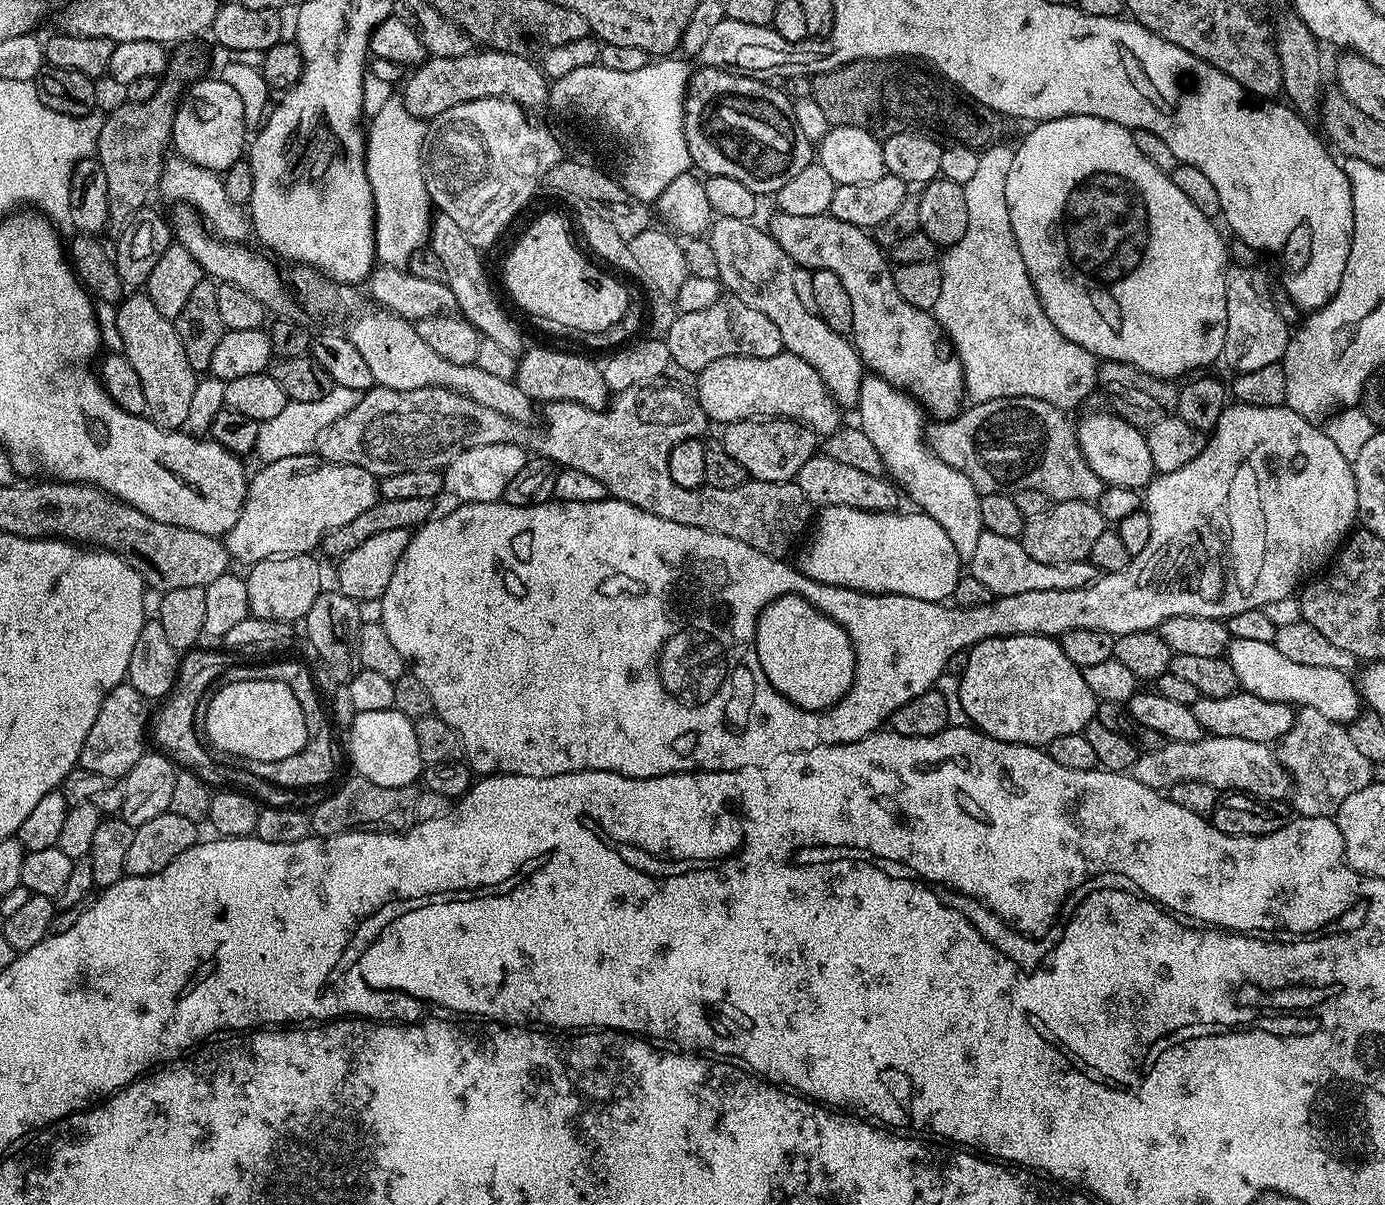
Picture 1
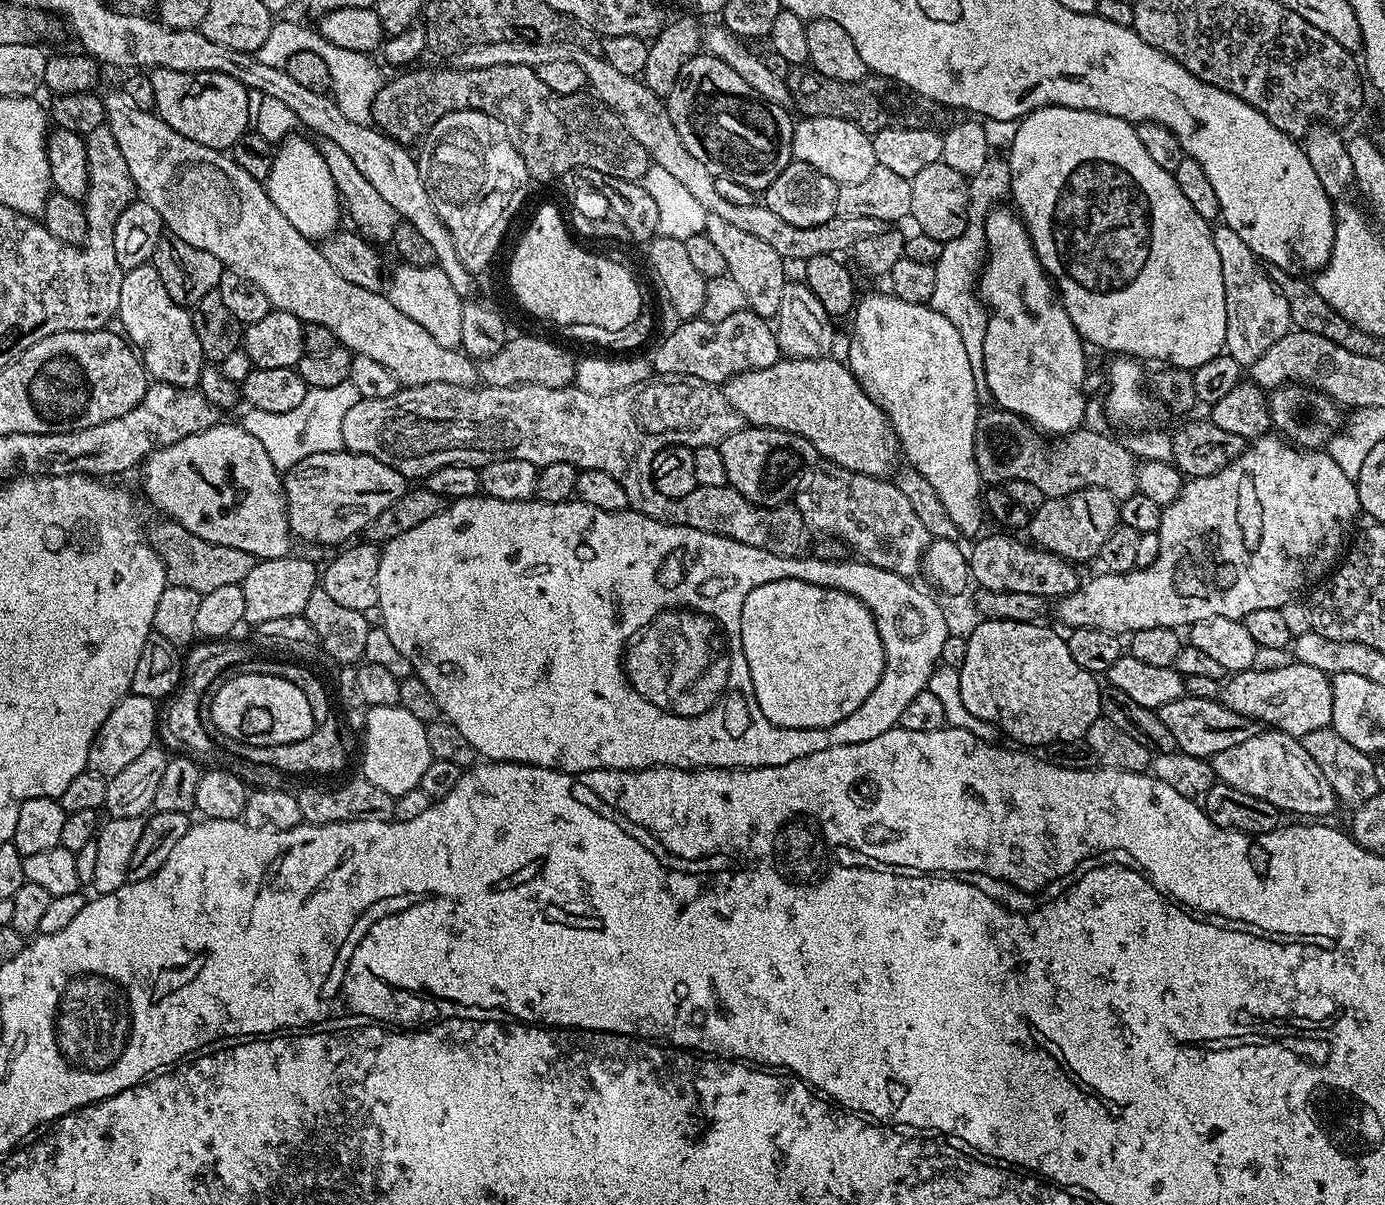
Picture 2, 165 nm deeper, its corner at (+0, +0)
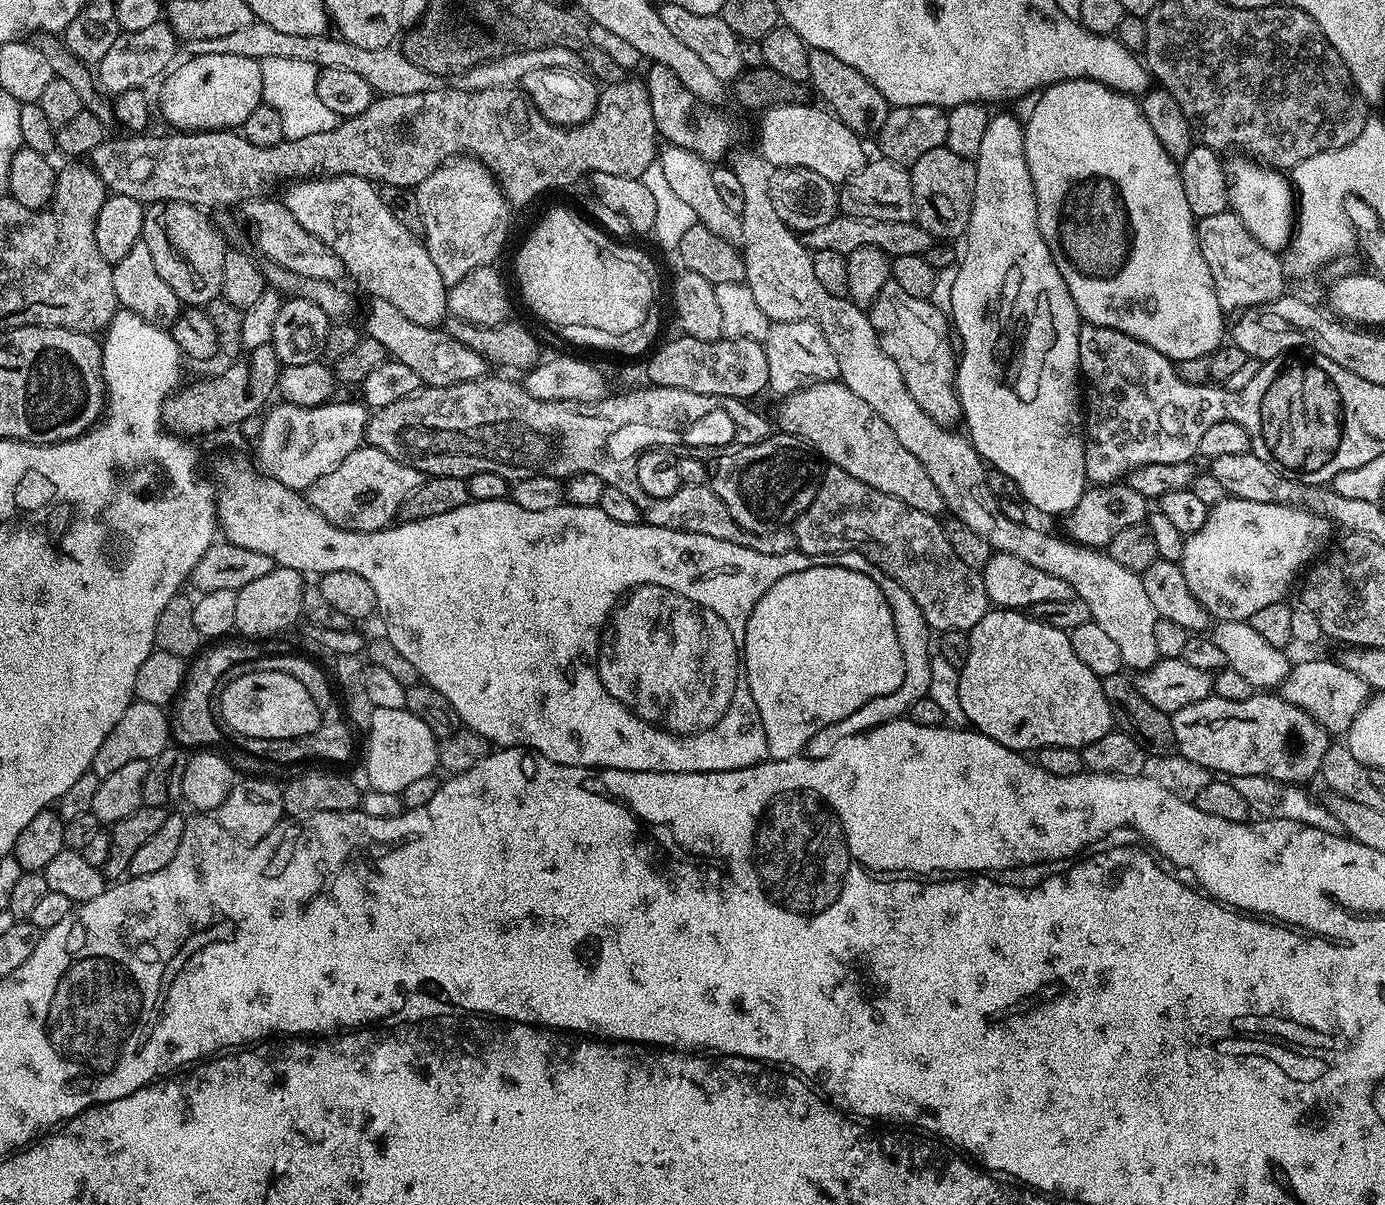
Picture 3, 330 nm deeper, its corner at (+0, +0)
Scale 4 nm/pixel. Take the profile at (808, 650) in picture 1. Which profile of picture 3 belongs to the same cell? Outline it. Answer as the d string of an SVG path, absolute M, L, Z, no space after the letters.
M810 566L810 570L798 570L794 574L786 574L786 578L778 578L748 615L746 634L744 635L744 669L748 675L750 694L754 698L754 706L758 706L758 714L762 718L762 730L766 730L766 746L768 759L789 760L801 755L807 749L810 738L818 734L818 730L826 730L826 726L834 726L834 722L842 722L842 718L850 718L858 706L866 706L874 698L882 698L886 694L894 694L898 686L902 686L902 678L906 678L906 662L902 646L898 646L898 630L894 630L894 614L890 614L890 602L886 602L886 594L878 590L878 586L866 574L858 570L845 570L842 566Z

